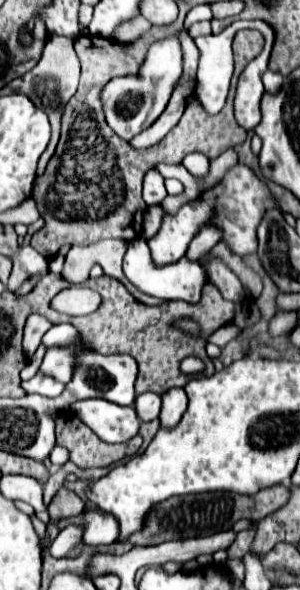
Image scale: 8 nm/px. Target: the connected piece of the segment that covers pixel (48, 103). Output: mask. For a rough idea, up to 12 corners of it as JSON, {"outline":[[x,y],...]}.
{"outline":[[51,35],[39,63],[19,79],[19,93],[43,109],[53,155],[63,105],[79,83],[73,41]]}

